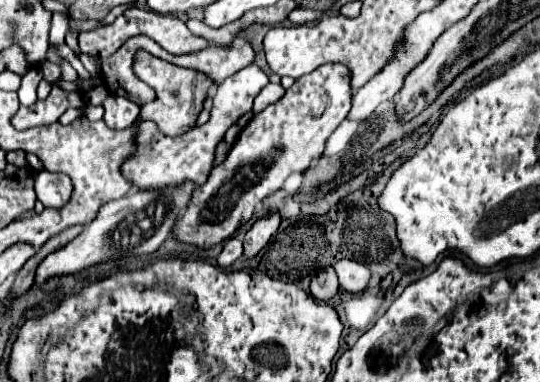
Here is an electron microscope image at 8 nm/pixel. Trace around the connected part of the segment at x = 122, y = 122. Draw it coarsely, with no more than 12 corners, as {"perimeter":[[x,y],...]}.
{"perimeter":[[108,97],[104,123],[116,131],[130,127],[140,115],[136,103]]}

